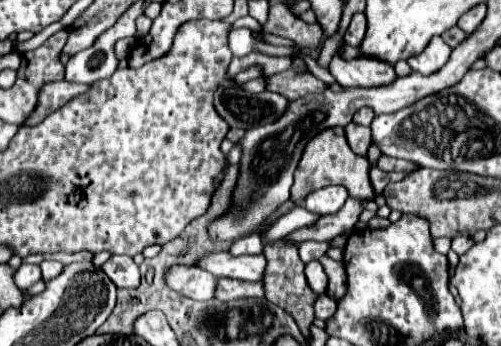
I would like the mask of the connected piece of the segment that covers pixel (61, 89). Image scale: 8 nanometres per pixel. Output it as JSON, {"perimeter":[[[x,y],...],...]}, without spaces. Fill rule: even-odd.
{"perimeter":[[[66,81],[46,83],[40,91],[38,107],[30,113],[30,119],[26,119],[24,125],[34,127],[34,125],[42,123],[42,119],[46,119],[50,113],[64,107],[68,101],[72,101],[74,97],[86,93],[88,89],[90,89],[90,85],[74,85],[74,83],[66,83]]]}

